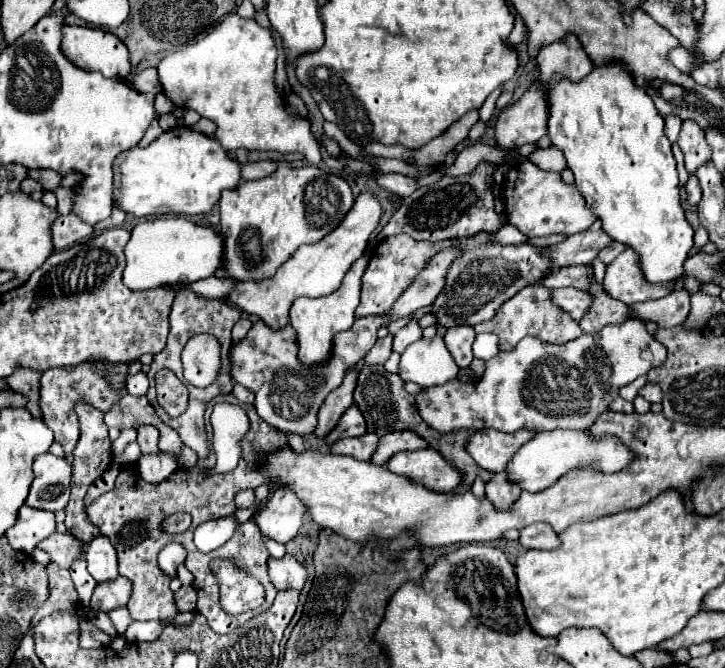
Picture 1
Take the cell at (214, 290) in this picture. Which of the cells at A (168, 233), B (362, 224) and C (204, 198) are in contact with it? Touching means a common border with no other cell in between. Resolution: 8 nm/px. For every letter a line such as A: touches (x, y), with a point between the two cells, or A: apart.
A: touches (201, 279)
B: touches (230, 290)
C: apart

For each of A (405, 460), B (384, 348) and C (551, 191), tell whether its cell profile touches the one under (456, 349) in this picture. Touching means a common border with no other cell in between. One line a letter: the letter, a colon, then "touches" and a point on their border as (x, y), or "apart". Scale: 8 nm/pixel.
A: apart
B: apart
C: apart

